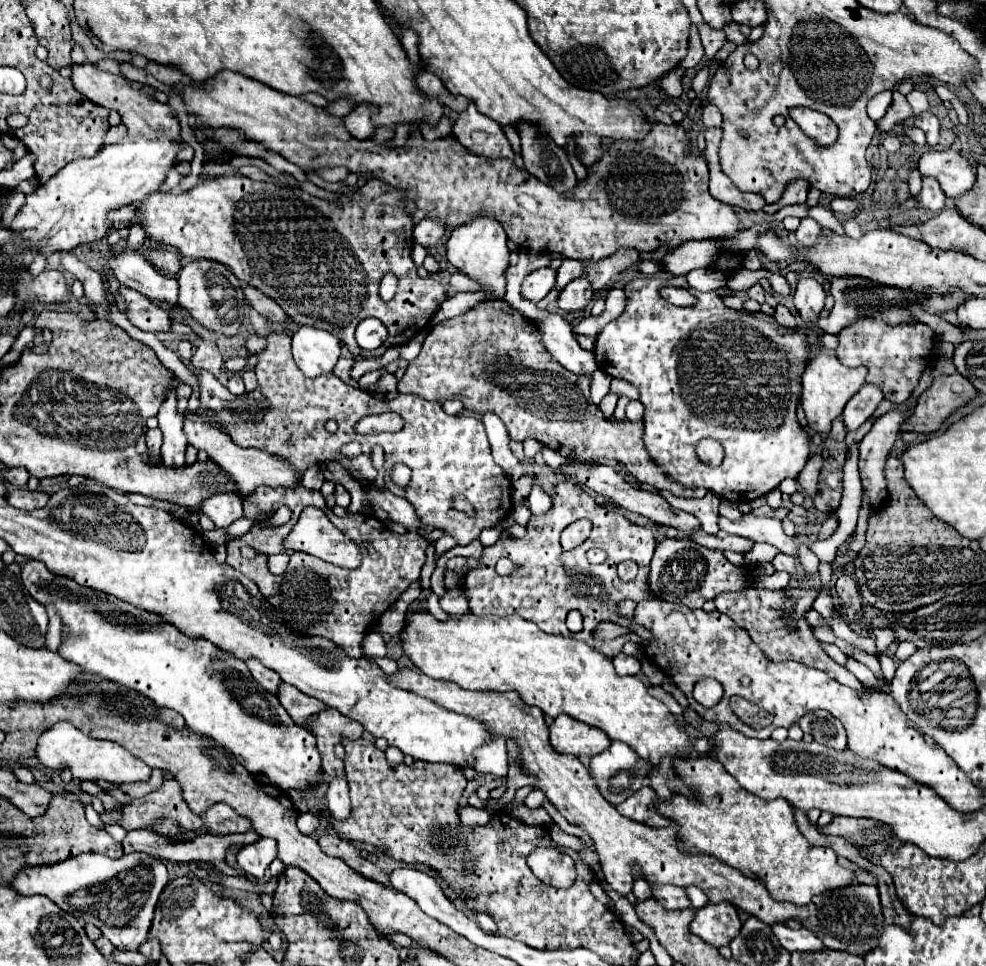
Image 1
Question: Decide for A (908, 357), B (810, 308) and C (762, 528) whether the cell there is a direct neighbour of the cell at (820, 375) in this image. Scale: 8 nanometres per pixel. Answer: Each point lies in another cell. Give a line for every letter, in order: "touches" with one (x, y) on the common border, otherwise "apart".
A: touches (852, 366)
B: apart
C: apart

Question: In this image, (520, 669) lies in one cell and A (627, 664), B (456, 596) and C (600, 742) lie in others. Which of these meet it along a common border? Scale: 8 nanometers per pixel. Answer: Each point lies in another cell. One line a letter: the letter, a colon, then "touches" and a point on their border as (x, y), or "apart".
A: touches (619, 673)
B: touches (459, 615)
C: touches (585, 723)

